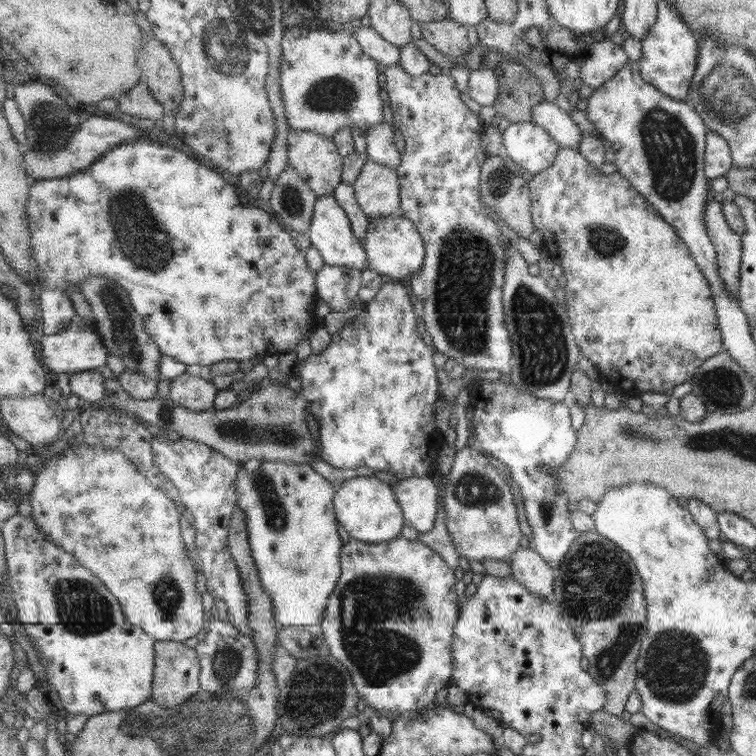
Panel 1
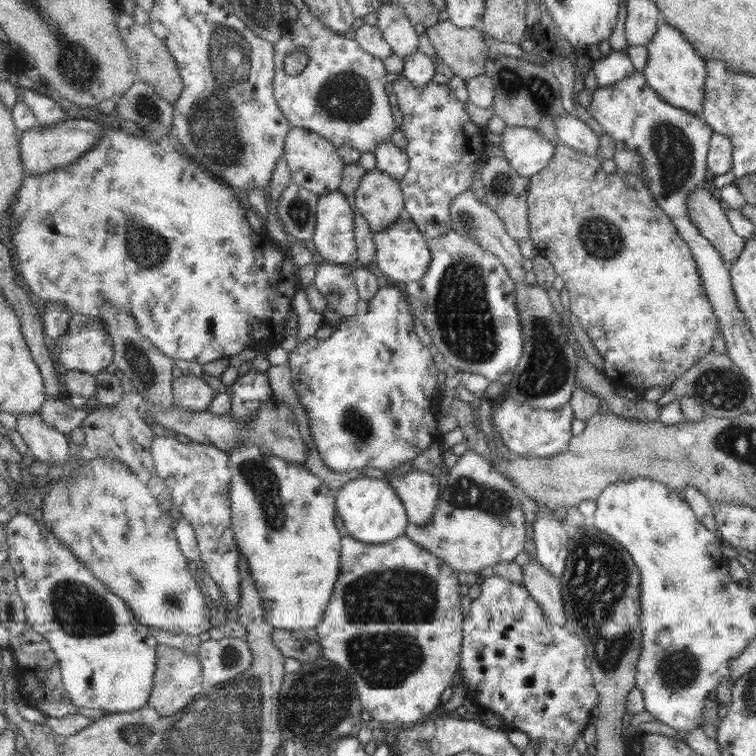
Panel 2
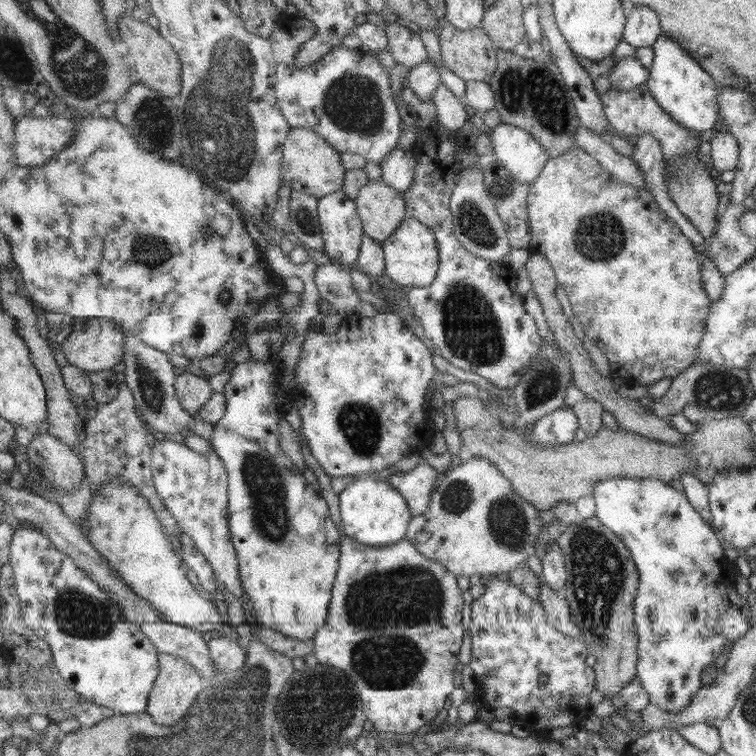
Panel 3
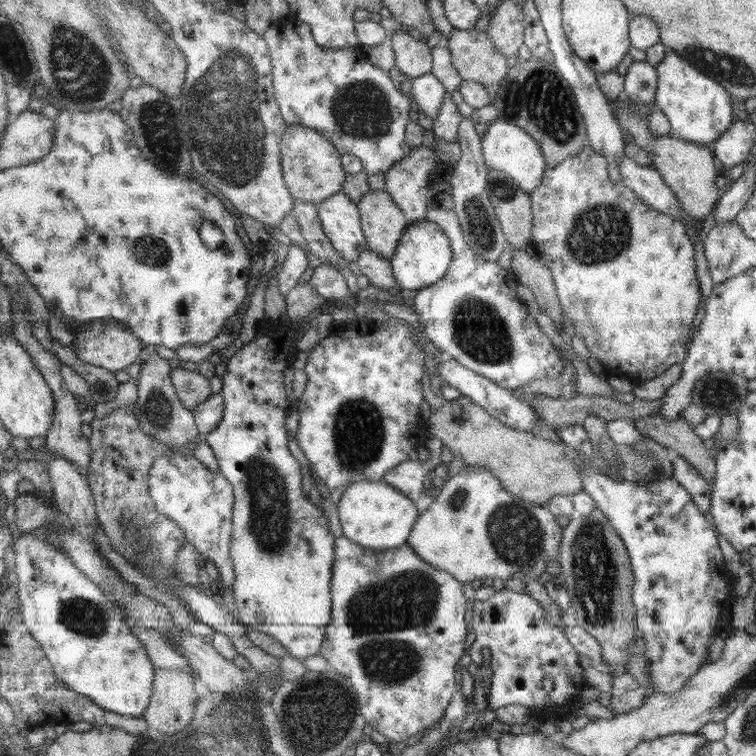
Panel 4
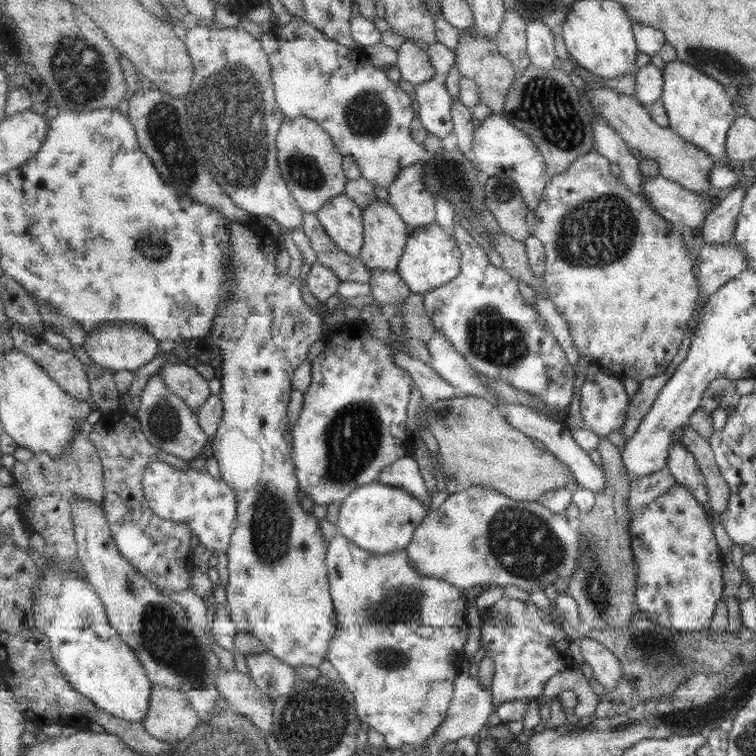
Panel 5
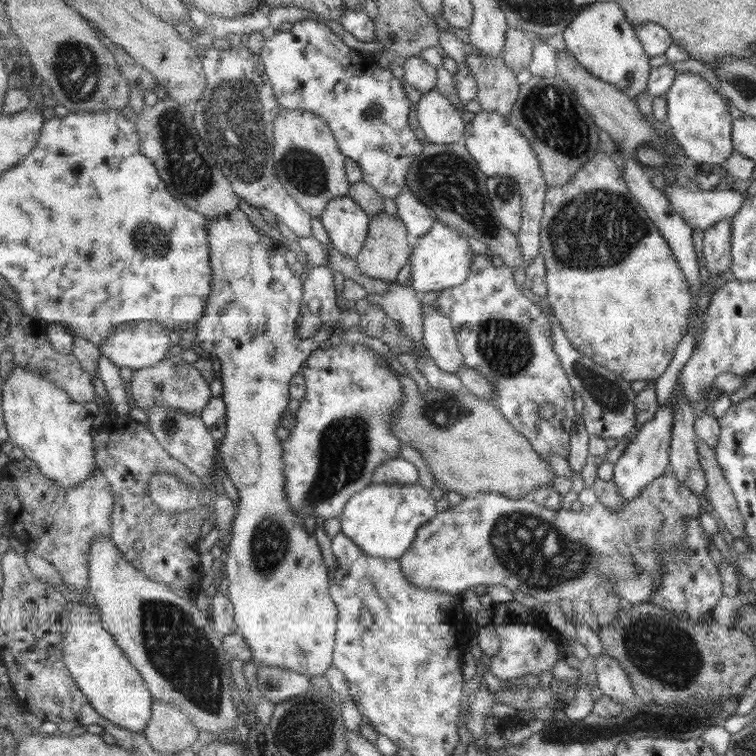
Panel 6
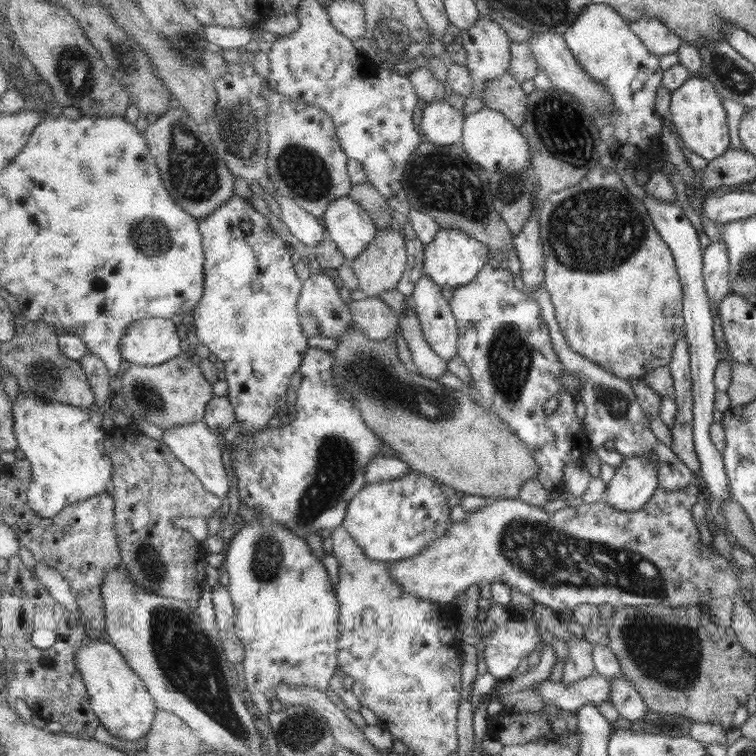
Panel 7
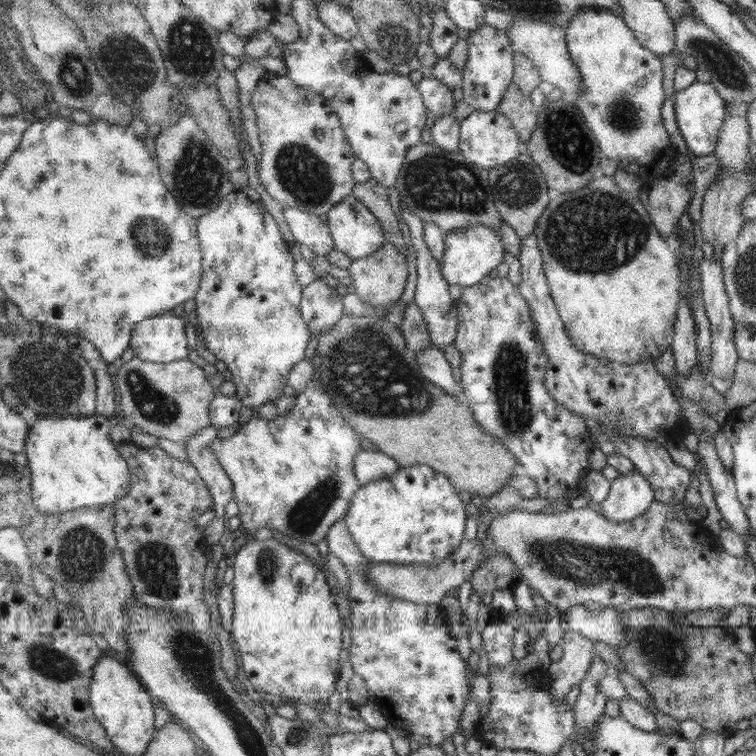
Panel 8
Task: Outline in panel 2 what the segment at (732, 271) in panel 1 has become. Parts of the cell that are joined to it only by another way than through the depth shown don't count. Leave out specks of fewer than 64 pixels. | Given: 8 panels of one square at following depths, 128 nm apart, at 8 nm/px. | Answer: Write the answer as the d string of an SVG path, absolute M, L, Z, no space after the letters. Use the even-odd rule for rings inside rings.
M703 183L698 184L685 197L685 208L691 224L709 241L728 268L743 250L744 238L733 232L715 192L707 190Z

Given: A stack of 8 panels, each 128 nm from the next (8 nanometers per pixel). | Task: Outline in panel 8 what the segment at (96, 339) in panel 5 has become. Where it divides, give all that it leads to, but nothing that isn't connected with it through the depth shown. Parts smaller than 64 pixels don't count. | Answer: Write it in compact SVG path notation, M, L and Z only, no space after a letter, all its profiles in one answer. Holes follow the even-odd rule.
M169 312L139 322L133 330L130 348L134 356L151 362L175 362L187 358L186 319Z

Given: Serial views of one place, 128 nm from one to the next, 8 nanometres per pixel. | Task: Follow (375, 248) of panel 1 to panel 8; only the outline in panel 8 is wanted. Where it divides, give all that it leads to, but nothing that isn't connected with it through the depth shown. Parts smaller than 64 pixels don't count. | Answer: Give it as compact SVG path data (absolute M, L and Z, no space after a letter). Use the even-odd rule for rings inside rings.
M475 225L468 229L455 229L446 233L445 245L447 252L443 256L444 260L439 263L441 271L449 284L458 284L463 288L478 285L505 260L503 238L493 227Z

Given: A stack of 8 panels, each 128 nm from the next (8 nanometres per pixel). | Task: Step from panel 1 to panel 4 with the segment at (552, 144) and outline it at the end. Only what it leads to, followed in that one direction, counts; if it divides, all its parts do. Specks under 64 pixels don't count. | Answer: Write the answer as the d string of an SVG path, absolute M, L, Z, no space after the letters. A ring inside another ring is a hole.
M498 119L487 126L482 137L482 151L490 170L508 174L521 190L531 195L541 184L545 173L541 147L535 142L535 138L514 123Z

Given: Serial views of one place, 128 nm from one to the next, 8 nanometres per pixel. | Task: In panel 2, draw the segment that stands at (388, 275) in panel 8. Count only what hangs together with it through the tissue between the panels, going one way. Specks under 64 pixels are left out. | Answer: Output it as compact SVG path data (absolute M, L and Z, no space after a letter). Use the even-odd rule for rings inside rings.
M377 167L363 176L353 199L374 233L387 230L406 209L400 181Z

